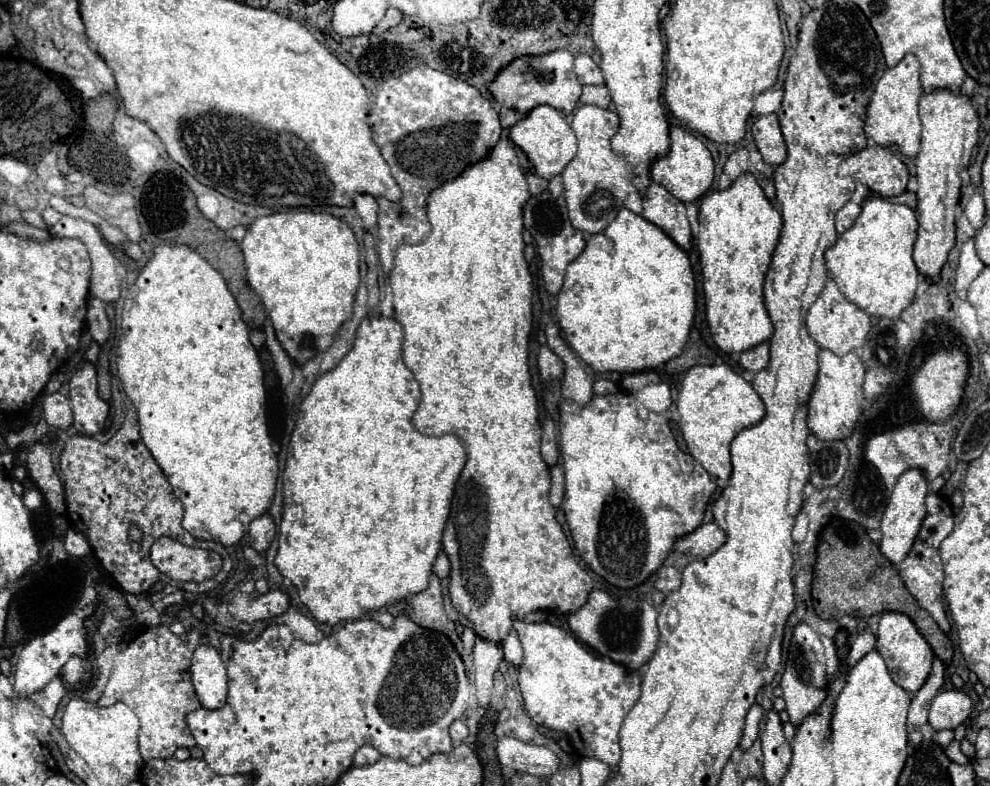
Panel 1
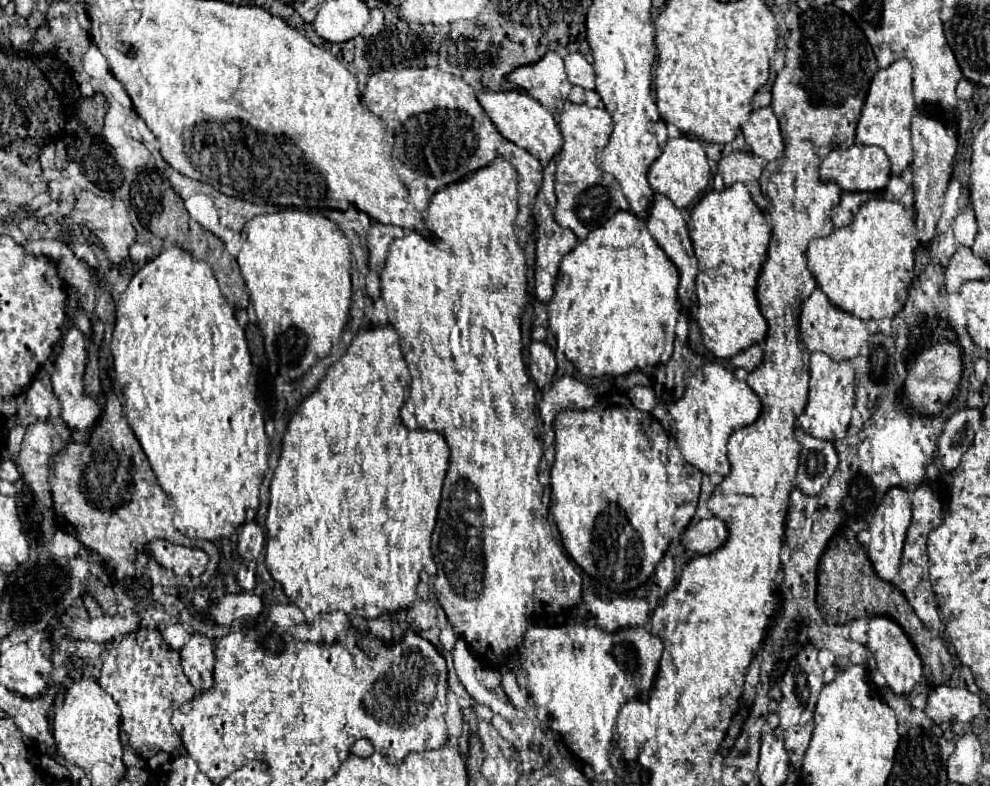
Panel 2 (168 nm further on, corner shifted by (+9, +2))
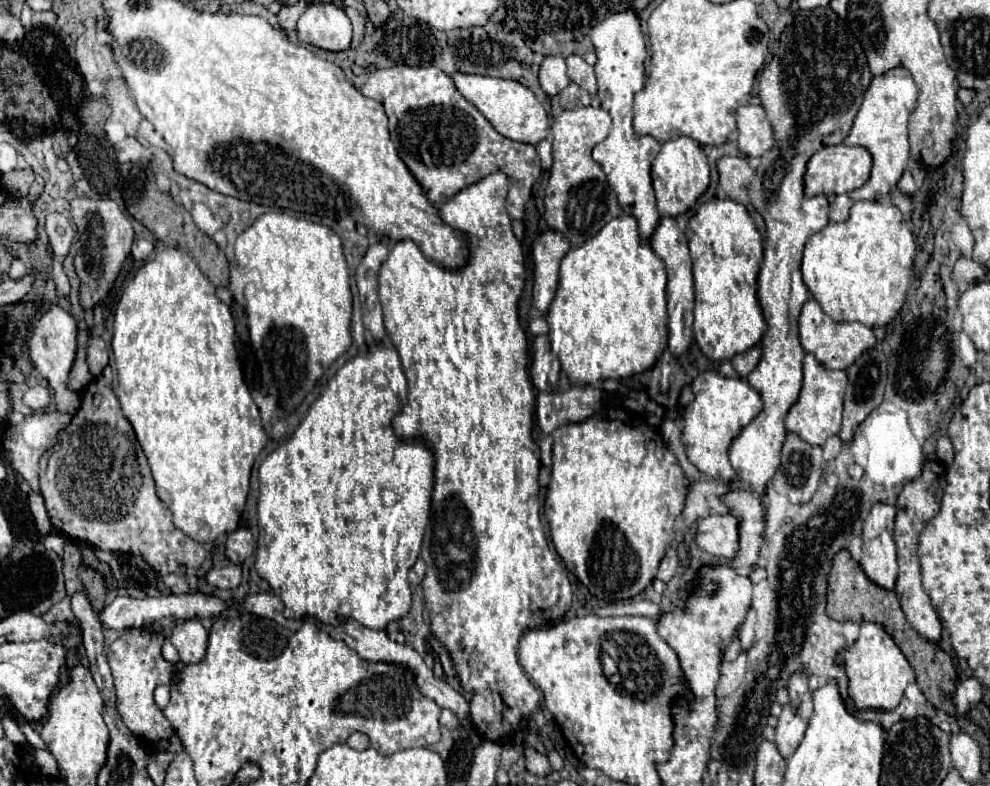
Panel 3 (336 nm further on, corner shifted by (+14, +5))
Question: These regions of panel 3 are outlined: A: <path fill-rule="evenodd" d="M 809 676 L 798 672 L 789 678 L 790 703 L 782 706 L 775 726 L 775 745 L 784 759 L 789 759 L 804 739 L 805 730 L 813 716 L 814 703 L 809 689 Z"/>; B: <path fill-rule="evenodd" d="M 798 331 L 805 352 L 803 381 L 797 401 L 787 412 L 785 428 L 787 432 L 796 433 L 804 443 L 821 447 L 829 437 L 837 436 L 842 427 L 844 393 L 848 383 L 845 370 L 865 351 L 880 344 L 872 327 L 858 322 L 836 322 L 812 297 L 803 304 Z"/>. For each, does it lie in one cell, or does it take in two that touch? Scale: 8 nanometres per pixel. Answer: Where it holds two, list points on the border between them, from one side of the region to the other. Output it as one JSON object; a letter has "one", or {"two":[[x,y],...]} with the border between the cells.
{"A":"one","B":{"two":[[805,352],[809,352],[825,367],[844,370]]}}

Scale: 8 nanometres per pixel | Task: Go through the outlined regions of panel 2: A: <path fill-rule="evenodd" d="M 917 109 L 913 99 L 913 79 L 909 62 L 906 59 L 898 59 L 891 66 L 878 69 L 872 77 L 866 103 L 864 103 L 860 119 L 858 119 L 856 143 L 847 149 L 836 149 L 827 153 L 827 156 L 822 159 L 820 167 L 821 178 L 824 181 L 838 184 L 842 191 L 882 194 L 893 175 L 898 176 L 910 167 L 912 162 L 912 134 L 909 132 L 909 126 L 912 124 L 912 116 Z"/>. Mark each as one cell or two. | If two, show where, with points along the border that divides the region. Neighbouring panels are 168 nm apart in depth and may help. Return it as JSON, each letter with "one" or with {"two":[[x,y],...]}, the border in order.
{"A":{"two":[[856,143],[879,147],[885,154],[893,174]]}}

